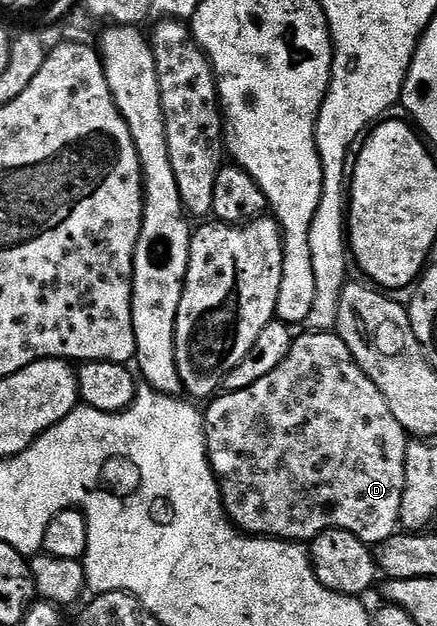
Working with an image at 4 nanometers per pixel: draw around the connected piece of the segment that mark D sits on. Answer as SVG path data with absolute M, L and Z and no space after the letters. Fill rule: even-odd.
M303 331L291 342L291 350L281 362L281 367L269 371L265 379L257 379L253 387L245 387L245 391L233 391L216 396L211 405L203 413L203 434L207 440L207 458L215 478L219 484L219 498L227 512L227 517L240 533L275 537L279 541L310 543L326 529L347 529L357 539L369 546L380 545L389 539L400 528L401 491L405 487L405 455L409 444L409 435L397 423L393 411L389 411L389 403L385 403L385 395L377 391L377 383L361 371L361 367L353 359L349 347L340 339L338 332L317 333Z

